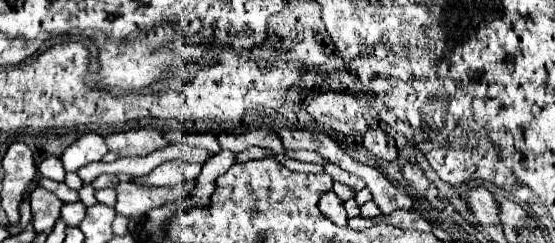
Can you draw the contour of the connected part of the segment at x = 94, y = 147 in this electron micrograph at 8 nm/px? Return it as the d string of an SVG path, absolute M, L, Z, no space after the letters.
M87 133L65 149L65 153L61 155L61 161L63 161L65 171L77 171L79 167L83 167L87 163L101 161L107 151L109 149L107 149L101 135Z

